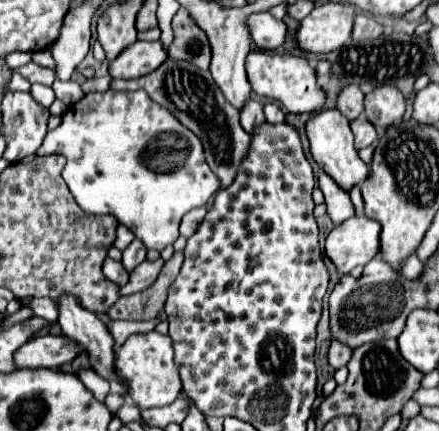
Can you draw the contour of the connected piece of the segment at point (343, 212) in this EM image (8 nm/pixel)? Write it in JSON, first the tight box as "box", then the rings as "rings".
{"box":[317,171,355,225],"rings":[[[319,171],[317,183],[319,183],[319,189],[325,195],[327,215],[331,217],[331,221],[335,225],[339,225],[345,219],[349,219],[349,217],[355,215],[355,209],[353,209],[353,203],[349,199],[349,193],[345,193],[325,171]]]}

